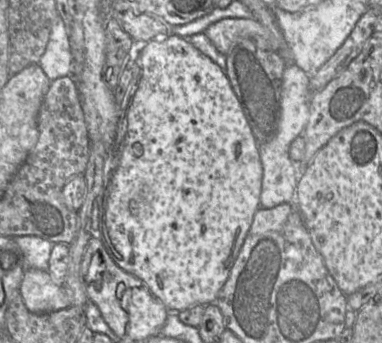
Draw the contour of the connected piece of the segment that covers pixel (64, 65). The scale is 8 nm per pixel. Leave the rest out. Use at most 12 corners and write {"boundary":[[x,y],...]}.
{"boundary":[[57,16],[38,64],[53,81],[70,74],[72,54]]}

